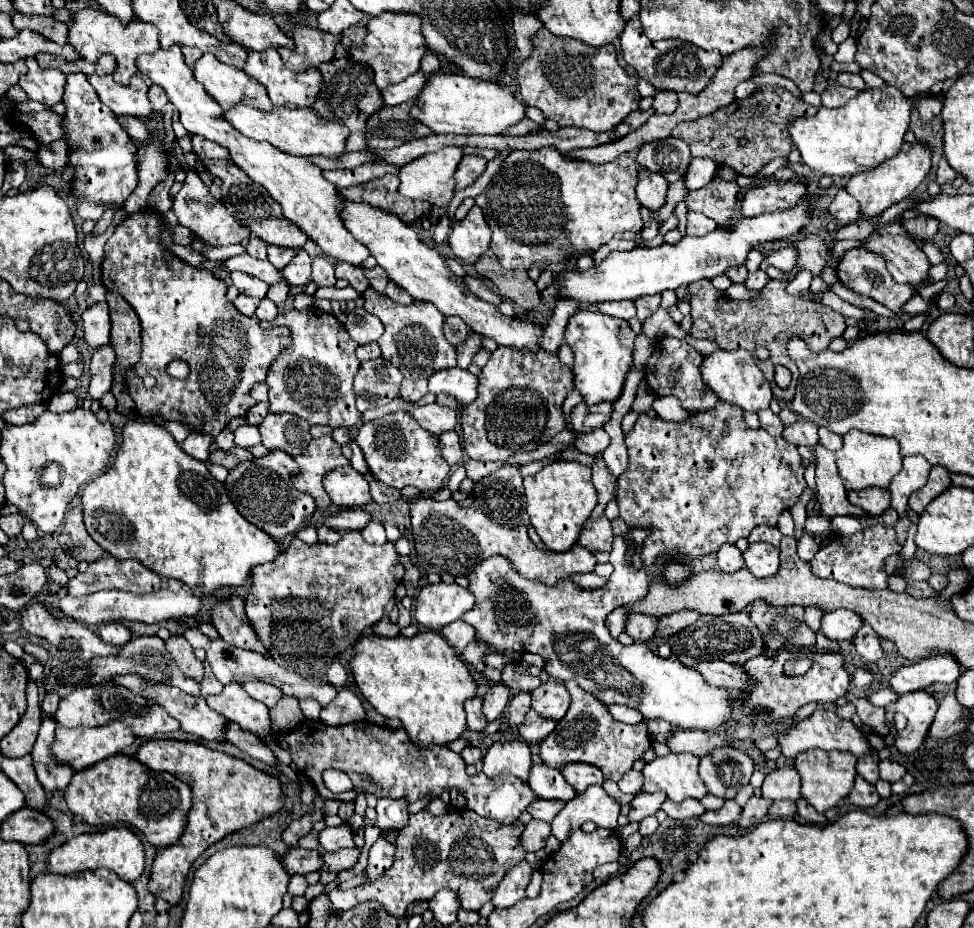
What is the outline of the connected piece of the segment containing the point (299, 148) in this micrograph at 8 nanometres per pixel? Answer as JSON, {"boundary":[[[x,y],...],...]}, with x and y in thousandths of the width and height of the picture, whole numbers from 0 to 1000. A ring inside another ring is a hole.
{"boundary":[[[243,112],[241,116],[231,119],[231,125],[254,149],[272,151],[272,153],[284,157],[286,162],[299,164],[303,168],[311,168],[311,170],[334,168],[334,170],[346,172],[356,164],[354,153],[358,149],[358,138],[352,134],[346,134],[346,131],[332,129],[319,116],[305,116],[305,119],[282,116],[282,121],[278,121],[278,125],[270,125],[270,121],[266,121],[264,116],[254,116],[254,114]]]}

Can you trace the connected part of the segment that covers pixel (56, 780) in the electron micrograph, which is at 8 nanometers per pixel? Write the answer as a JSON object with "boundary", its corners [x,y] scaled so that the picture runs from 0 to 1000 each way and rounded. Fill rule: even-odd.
{"boundary":[[[44,769],[42,787],[40,787],[38,800],[32,810],[38,838],[40,838],[42,847],[50,853],[67,851],[75,836],[75,828],[71,823],[63,823],[61,819],[56,819],[56,815],[52,810],[52,800],[56,797],[56,784],[59,784],[59,778],[54,776],[54,772]]]}

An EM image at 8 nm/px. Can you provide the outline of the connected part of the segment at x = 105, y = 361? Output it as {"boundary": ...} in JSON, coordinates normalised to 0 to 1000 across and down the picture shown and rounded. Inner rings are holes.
{"boundary":[[[112,371],[100,375],[98,381],[93,384],[93,416],[91,416],[91,427],[95,431],[102,431],[110,420],[114,420],[116,392],[118,392],[118,381],[116,381],[116,375]]]}

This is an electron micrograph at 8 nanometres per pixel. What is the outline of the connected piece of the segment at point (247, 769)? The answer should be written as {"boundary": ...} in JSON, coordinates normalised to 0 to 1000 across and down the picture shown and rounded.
{"boundary":[[[153,797],[149,800],[139,817],[155,830],[169,830],[180,834],[184,841],[194,845],[198,856],[198,869],[194,873],[194,886],[182,909],[161,916],[155,948],[151,953],[159,968],[171,970],[176,976],[184,974],[188,963],[188,950],[196,931],[223,905],[233,899],[260,890],[268,881],[280,879],[291,871],[289,843],[272,834],[247,817],[235,815],[231,810],[215,808],[208,802],[184,800],[184,797]]]}

